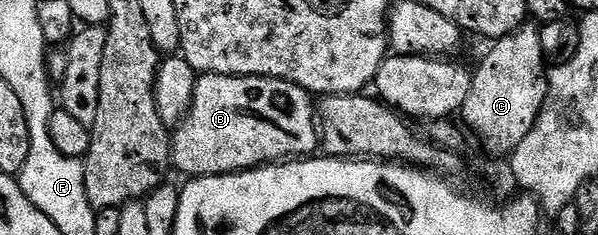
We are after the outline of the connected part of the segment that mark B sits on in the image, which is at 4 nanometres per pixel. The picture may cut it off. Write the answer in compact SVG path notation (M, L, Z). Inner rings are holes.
M203 74L199 76L199 81L193 94L191 103L191 113L184 118L182 124L174 129L171 142L171 162L174 171L184 172L184 177L198 178L200 176L221 176L228 172L246 172L248 168L261 168L264 164L274 164L276 162L287 162L292 158L307 158L312 155L311 151L319 148L319 130L315 118L316 101L312 93L306 92L301 86L293 82L285 82L277 78L268 76L213 76Z

